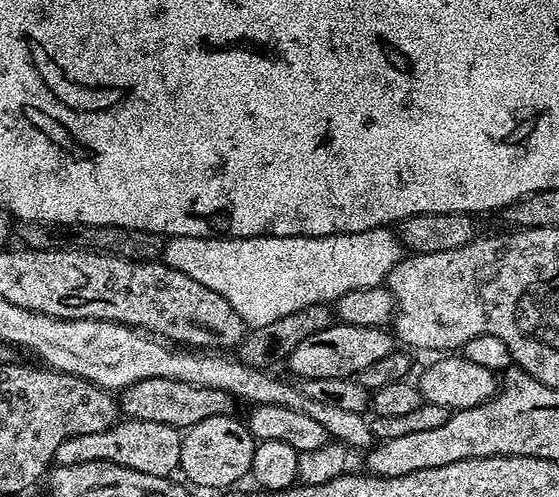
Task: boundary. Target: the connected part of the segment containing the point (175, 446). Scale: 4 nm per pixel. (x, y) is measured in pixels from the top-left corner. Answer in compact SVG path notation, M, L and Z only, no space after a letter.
M129 418L117 421L116 425L102 432L90 432L67 438L58 446L54 462L58 466L87 462L113 462L122 464L126 468L134 468L138 472L146 472L149 476L167 478L179 471L182 456L181 437L181 431L170 424Z

